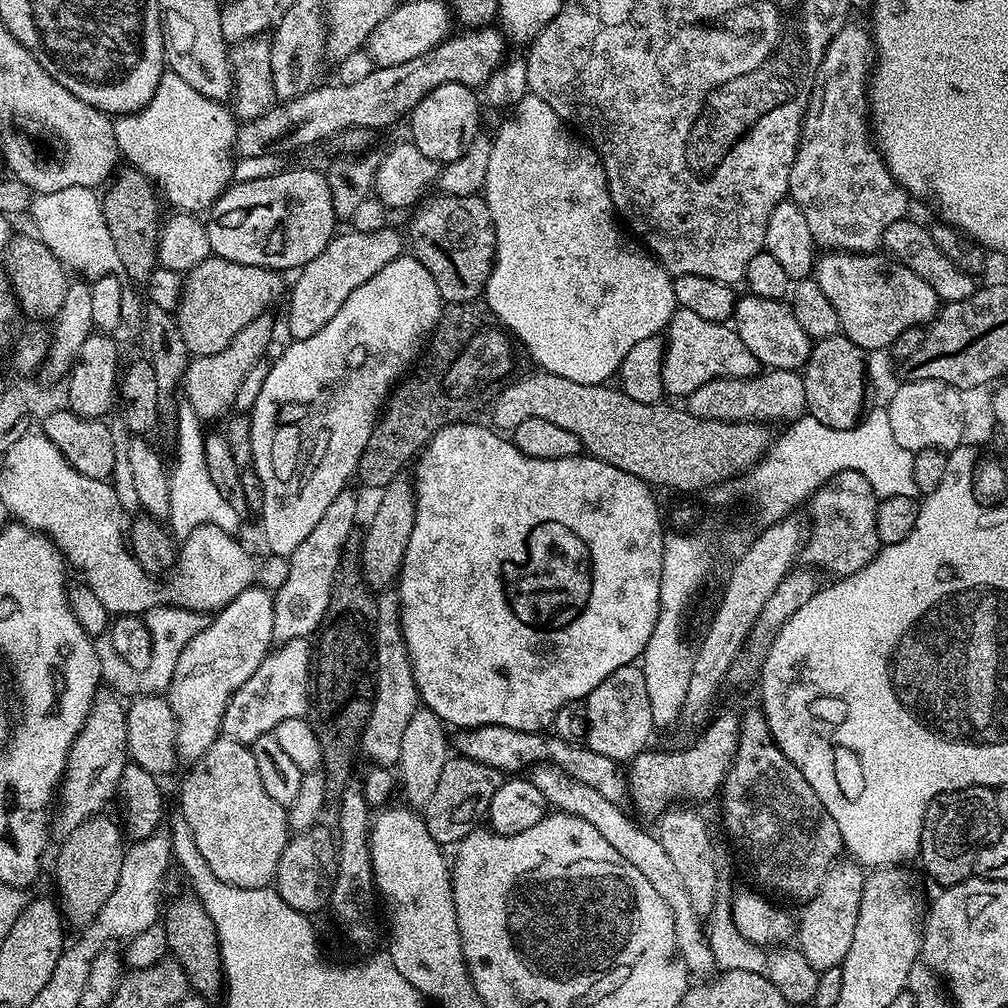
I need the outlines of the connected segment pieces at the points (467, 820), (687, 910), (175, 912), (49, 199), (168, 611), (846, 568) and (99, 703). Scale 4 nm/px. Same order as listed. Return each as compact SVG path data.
M459 754L453 755L442 766L442 774L438 774L438 787L422 809L426 822L426 830L430 830L430 838L442 846L455 846L477 831L479 820L483 821L488 815L488 807L498 794L502 783L502 773L497 768L486 766Z
M537 764L531 769L530 778L534 782L534 786L538 786L538 790L542 790L542 798L546 798L546 802L555 811L565 812L571 816L582 818L586 822L590 822L594 826L594 830L598 830L598 834L602 834L602 838L606 838L606 842L610 842L610 846L614 846L614 850L618 850L618 854L622 854L626 862L630 862L632 866L637 867L642 874L649 879L654 890L658 891L662 900L670 907L670 912L674 916L675 944L677 955L688 968L689 975L698 980L709 979L716 971L717 964L714 954L710 948L707 933L704 929L703 921L691 905L690 894L683 885L682 874L675 869L674 862L668 857L666 850L663 849L659 837L656 837L640 828L626 813L621 805L610 802L607 798L602 798L602 794L598 794L598 790L594 790L594 786L586 786L586 782L578 782L553 764Z
M194 896L176 901L164 914L164 933L167 934L169 953L187 975L189 987L205 998L213 998L224 988L224 970L221 966L220 943L217 940L213 919Z
M72 186L41 193L33 199L33 214L37 224L34 229L37 239L41 240L67 269L80 272L84 275L81 277L88 280L123 271L106 225L101 197L95 189Z
M180 607L150 609L144 613L142 619L152 639L150 662L143 671L135 669L134 666L130 666L129 662L124 661L116 653L110 639L104 638L98 644L98 651L100 653L100 675L103 683L113 693L119 694L124 698L141 698L163 693L172 681L172 671L176 669L176 663L182 654L182 650L188 645L190 638L194 638L194 634L202 631L206 623L205 617L200 612Z
M846 470L831 476L806 504L810 531L802 552L805 557L808 555L807 563L821 573L833 572L836 578L862 570L882 547L876 521L877 503L875 490L862 474Z
M99 689L92 702L91 710L88 711L86 722L82 730L76 735L71 749L68 751L67 766L64 772L64 779L61 780L58 794L58 802L62 808L62 814L58 818L55 829L61 831L61 835L67 835L70 830L80 825L83 820L87 820L93 815L99 815L103 808L112 798L115 799L119 791L122 770L128 763L129 754L127 746L127 722L126 708L123 701L107 689Z

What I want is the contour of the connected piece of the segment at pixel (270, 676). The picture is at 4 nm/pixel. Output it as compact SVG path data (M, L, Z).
M307 639L285 640L269 651L268 657L238 686L238 690L230 698L226 706L226 714L222 718L223 735L234 738L238 742L251 745L259 736L275 733L278 722L286 722L286 718L307 717L310 712L310 677L314 672L314 648Z

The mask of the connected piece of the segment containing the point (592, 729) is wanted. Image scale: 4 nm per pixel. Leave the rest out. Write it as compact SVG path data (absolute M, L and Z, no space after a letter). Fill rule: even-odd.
M639 663L627 664L610 674L586 698L588 705L587 747L617 762L630 762L649 747L654 725L650 714L650 694L646 694L644 669Z

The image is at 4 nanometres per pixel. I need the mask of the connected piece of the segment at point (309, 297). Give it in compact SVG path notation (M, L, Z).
M385 226L376 232L337 231L326 246L326 250L322 250L322 254L318 254L318 258L306 262L306 266L295 273L296 281L293 284L291 281L290 291L286 296L288 332L292 340L310 338L314 334L318 334L318 330L322 330L322 326L326 326L326 322L330 322L330 318L334 318L334 314L338 314L338 310L342 310L346 298L350 298L350 294L354 294L354 290L358 290L358 286L362 286L362 282L370 282L370 278L374 278L374 274L378 274L378 270L382 270L382 266L388 266L399 256L405 255L405 233L401 229L399 232L398 229L392 227Z

